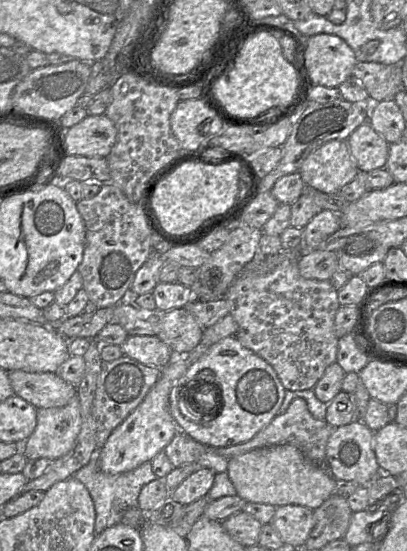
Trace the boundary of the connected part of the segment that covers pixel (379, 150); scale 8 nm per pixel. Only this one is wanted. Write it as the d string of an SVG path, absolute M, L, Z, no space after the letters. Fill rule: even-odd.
M368 121L357 127L346 141L359 171L385 167L390 144Z

